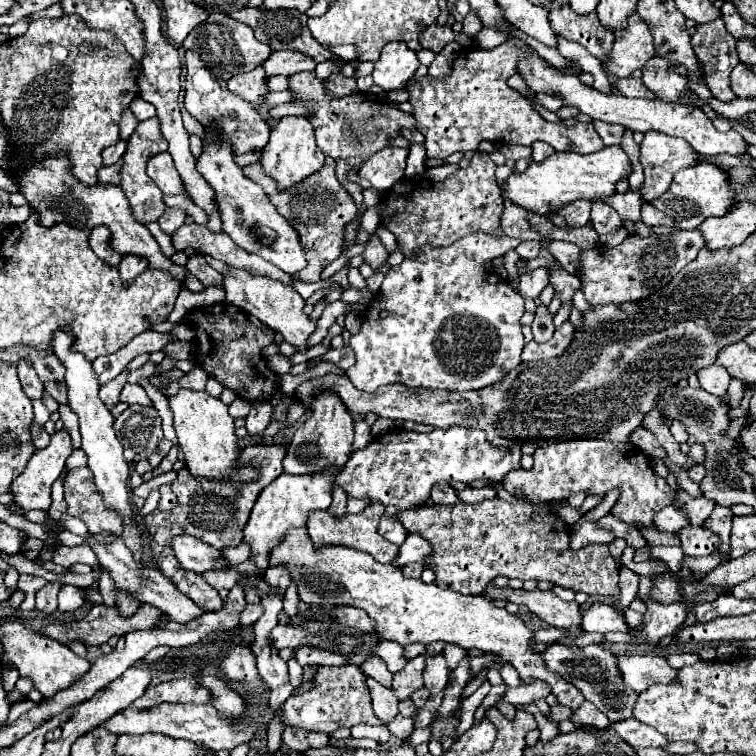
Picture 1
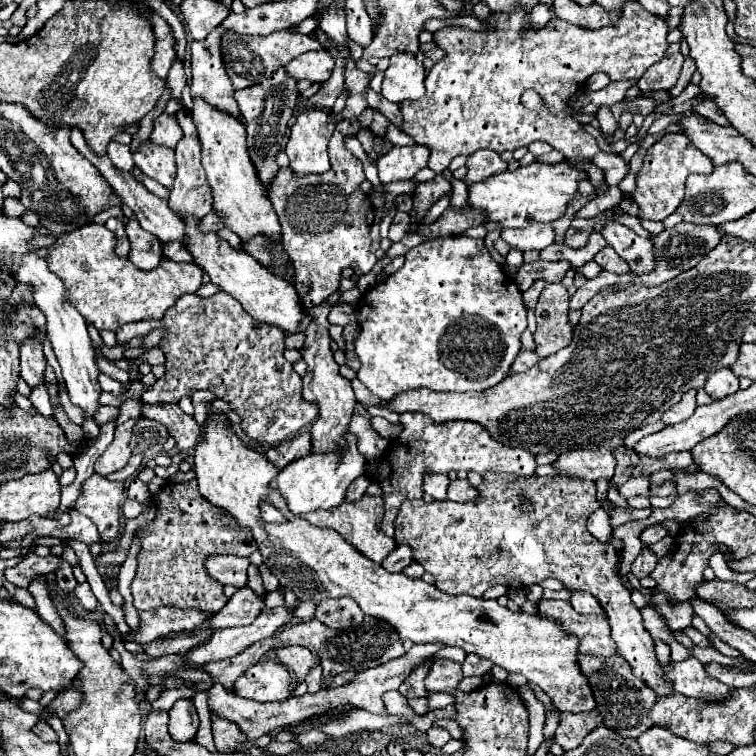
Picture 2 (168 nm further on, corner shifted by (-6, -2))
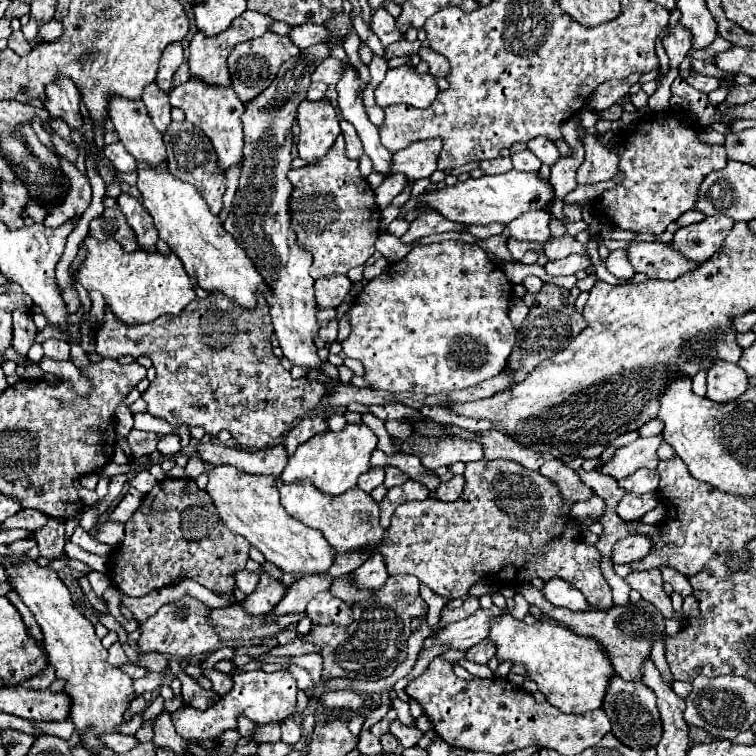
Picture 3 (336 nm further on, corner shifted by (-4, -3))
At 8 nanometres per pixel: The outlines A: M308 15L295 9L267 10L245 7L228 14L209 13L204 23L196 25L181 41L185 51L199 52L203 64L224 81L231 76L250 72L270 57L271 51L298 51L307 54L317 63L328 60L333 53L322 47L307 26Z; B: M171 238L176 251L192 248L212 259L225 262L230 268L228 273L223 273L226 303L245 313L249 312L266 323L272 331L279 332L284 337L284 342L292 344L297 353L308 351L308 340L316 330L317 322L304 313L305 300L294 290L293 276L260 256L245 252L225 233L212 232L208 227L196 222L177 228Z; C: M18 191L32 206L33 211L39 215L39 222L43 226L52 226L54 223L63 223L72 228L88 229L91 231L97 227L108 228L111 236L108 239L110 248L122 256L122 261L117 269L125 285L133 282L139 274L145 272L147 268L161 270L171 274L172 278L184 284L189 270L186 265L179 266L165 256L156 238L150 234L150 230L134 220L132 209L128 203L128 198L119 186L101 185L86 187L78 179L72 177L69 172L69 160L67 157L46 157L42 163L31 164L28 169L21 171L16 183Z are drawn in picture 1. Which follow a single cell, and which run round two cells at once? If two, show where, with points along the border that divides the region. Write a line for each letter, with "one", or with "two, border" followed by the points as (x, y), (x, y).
A: two, border (228, 15), (245, 23), (253, 34), (271, 50)
B: two, border (230, 268), (241, 268), (255, 274), (266, 275), (281, 281), (293, 289)
C: two, border (122, 256), (127, 254), (140, 255), (149, 267)

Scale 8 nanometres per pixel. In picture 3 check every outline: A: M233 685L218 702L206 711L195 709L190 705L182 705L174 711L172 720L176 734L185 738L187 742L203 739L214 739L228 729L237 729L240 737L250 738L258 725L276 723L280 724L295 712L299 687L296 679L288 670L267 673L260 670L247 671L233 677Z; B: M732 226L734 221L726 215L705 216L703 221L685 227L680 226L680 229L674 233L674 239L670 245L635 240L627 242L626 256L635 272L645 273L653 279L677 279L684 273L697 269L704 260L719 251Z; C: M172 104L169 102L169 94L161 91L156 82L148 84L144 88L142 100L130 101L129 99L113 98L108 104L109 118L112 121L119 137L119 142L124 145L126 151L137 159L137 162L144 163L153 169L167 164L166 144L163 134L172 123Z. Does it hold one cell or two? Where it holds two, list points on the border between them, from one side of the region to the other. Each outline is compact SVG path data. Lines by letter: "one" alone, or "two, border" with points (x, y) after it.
A: two, border (257, 725), (244, 714), (241, 714), (235, 721), (236, 728)
B: two, border (669, 245), (684, 256), (698, 265)
C: two, border (142, 100), (152, 124), (163, 133)

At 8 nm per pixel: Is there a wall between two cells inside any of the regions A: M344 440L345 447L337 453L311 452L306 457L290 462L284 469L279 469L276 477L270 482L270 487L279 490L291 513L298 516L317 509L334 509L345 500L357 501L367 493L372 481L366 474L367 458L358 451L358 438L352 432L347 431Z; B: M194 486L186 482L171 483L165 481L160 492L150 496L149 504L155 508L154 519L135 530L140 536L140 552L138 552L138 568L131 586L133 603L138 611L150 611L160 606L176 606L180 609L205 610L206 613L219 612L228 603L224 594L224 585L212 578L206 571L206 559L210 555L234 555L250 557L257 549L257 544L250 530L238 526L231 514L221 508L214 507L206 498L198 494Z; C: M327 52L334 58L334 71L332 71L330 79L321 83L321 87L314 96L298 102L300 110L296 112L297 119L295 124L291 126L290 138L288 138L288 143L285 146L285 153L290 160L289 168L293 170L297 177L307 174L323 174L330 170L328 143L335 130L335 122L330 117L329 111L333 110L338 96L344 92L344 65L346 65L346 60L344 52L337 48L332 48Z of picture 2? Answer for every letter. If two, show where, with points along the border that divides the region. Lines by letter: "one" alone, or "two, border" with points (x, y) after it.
A: two, border (365, 474), (360, 475), (346, 489), (345, 499)
B: one
C: two, border (300, 109), (317, 106), (328, 111)

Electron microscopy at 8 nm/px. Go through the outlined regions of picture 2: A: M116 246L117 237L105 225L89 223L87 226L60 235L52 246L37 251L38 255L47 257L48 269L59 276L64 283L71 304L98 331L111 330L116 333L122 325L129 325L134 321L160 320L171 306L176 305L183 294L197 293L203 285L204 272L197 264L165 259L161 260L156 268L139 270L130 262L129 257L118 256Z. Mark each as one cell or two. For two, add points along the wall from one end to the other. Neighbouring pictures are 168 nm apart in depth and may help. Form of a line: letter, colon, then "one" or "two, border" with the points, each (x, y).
A: one

